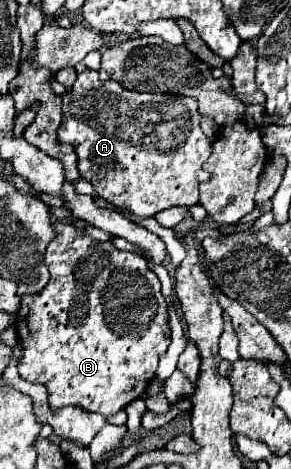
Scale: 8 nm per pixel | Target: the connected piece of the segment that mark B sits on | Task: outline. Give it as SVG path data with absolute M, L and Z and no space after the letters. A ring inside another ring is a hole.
M58 222L56 232L58 236L44 256L50 270L50 282L42 292L22 296L16 314L16 330L24 348L18 372L28 382L40 382L48 388L52 410L80 406L88 412L112 416L146 392L156 376L158 360L170 344L164 336L168 312L160 280L146 266L142 256L122 252L114 244L96 242L80 226Z

